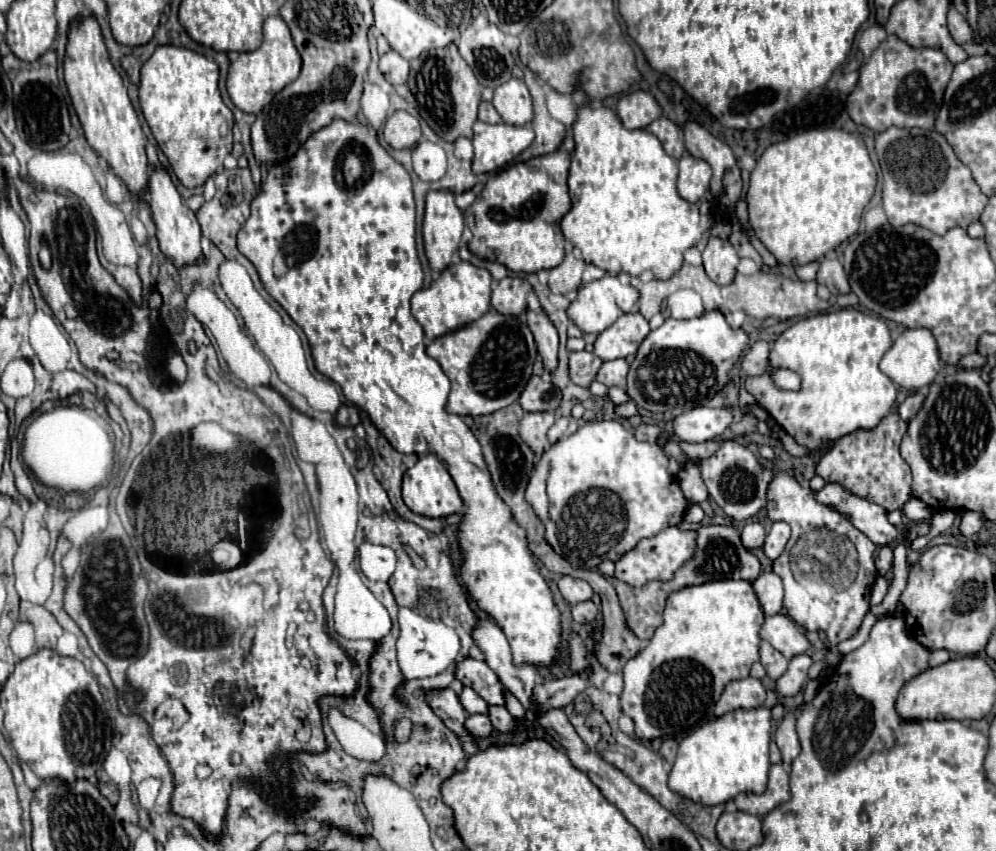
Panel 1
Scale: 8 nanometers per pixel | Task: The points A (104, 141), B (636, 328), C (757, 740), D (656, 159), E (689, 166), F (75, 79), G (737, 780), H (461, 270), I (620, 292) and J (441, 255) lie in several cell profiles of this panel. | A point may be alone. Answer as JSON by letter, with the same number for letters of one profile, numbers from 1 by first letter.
{"A":1,"B":2,"C":3,"D":4,"E":5,"F":1,"G":3,"H":6,"I":7,"J":8}

